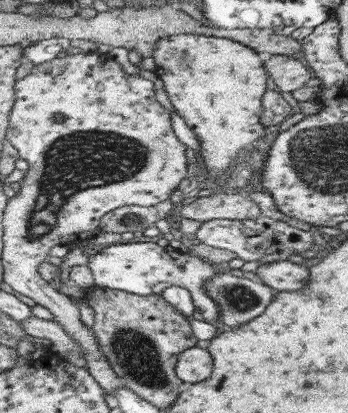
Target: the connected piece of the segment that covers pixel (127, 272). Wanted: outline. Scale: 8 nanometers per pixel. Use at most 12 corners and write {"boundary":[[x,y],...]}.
{"boundary":[[152,242],[89,253],[95,285],[140,296],[190,289],[205,321],[215,265]]}

